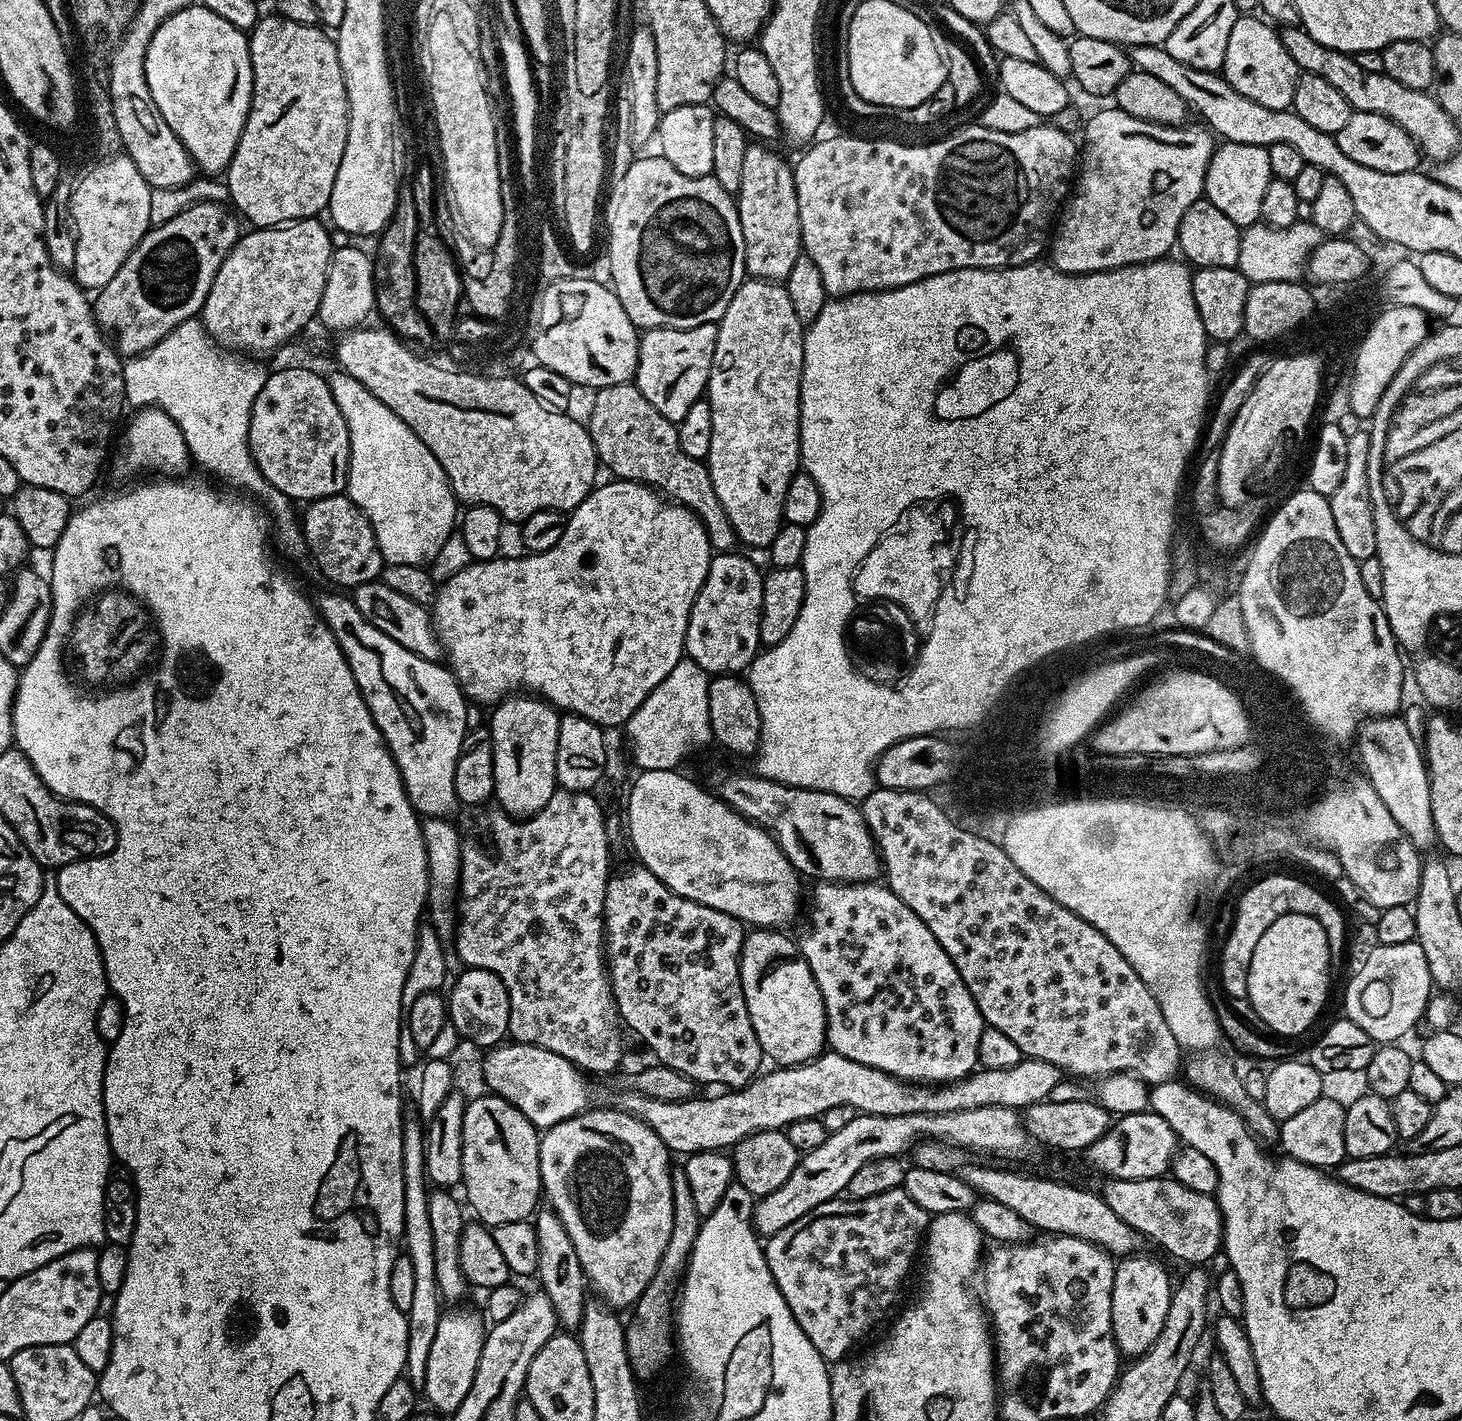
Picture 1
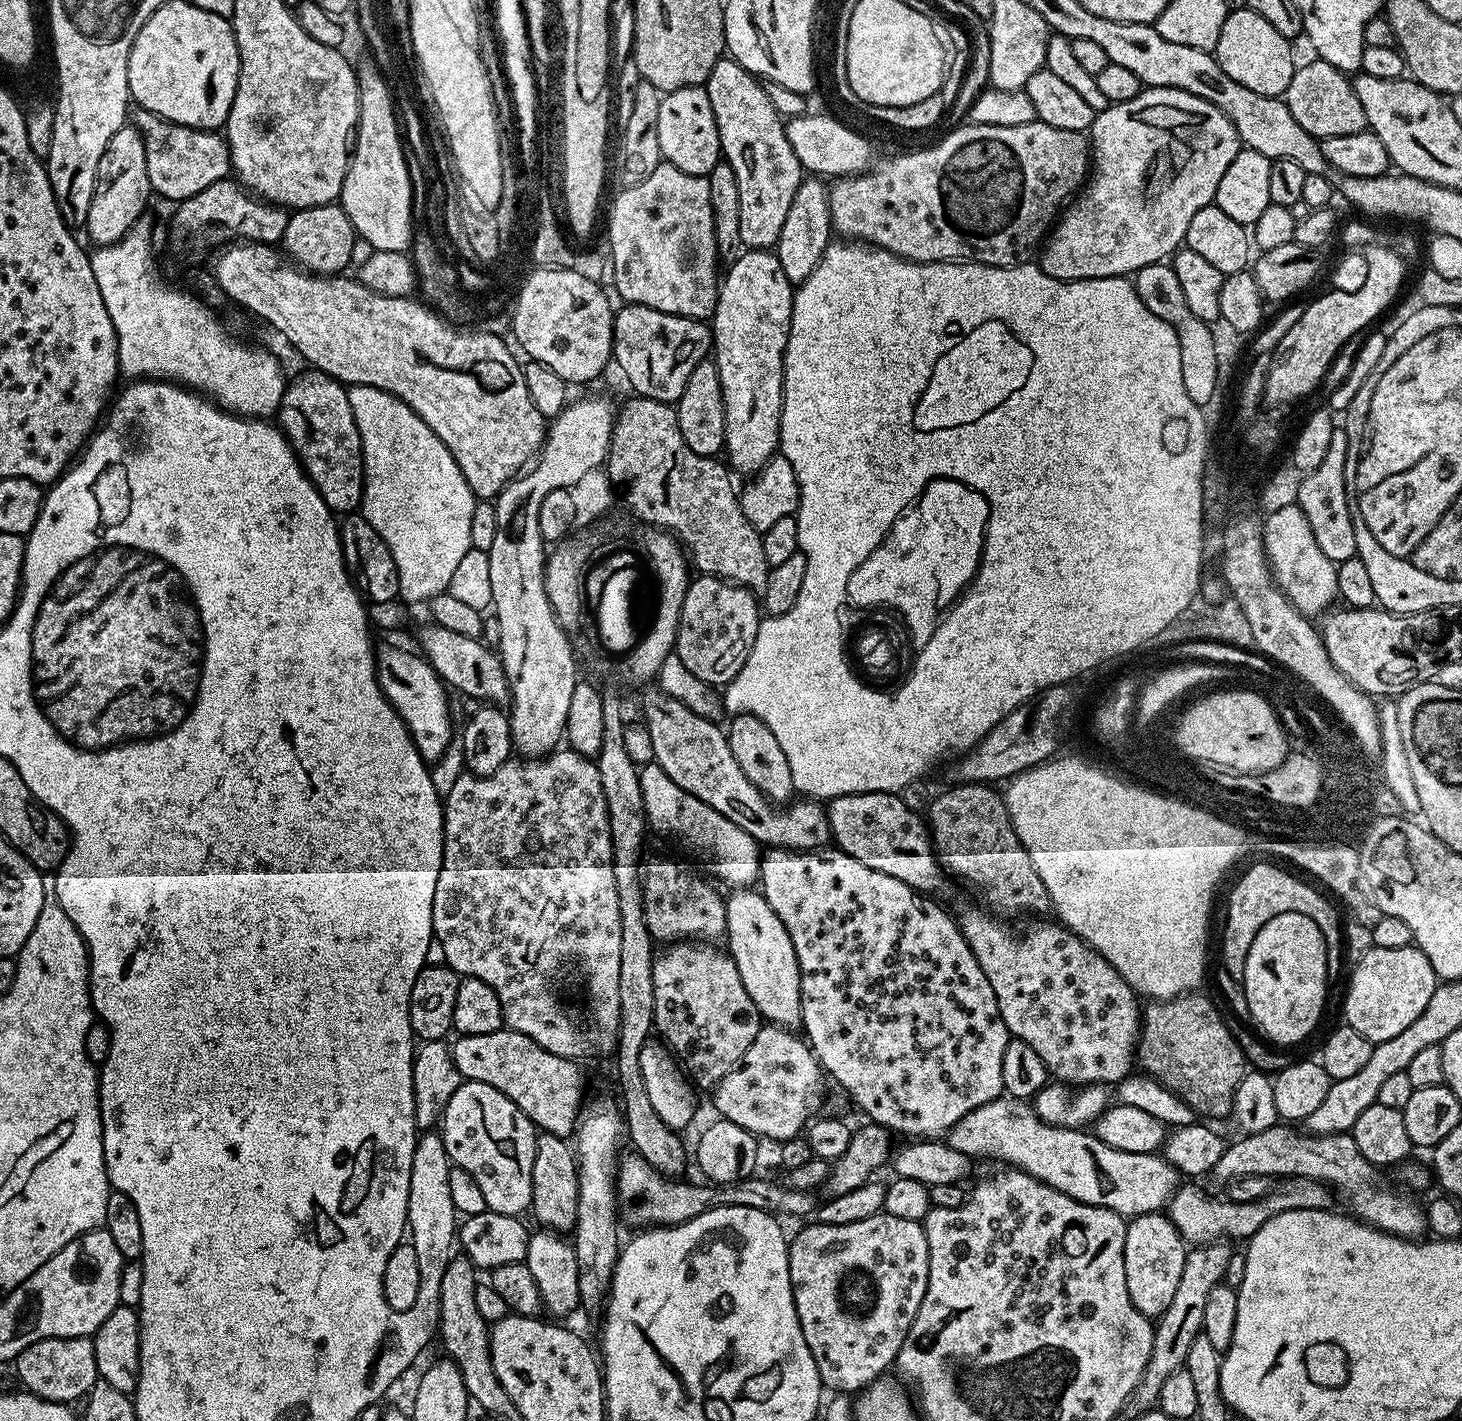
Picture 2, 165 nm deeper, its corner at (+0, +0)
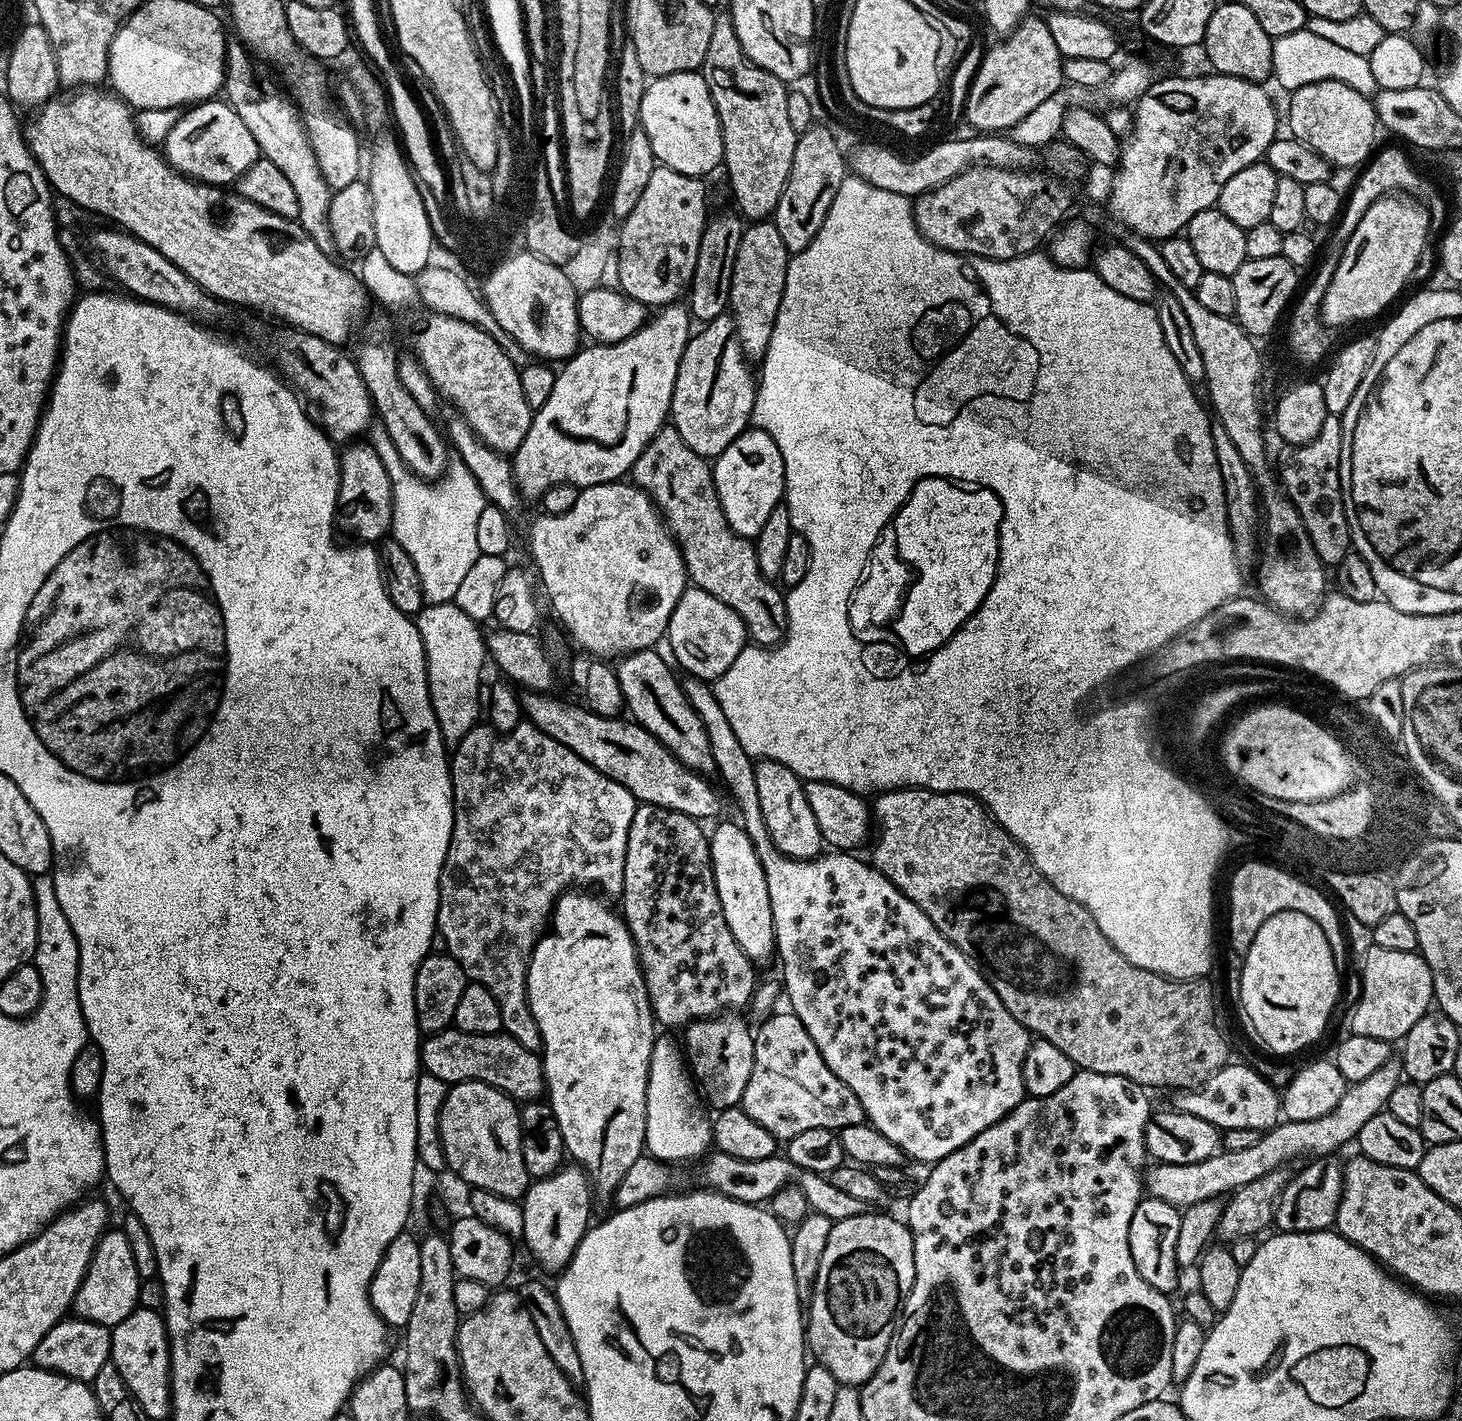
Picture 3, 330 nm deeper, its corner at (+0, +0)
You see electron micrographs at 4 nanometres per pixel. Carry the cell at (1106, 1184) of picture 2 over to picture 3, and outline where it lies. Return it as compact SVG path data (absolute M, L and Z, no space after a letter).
M1399 1059L1388 1060L1386 1066L1374 1070L1374 1074L1362 1078L1362 1082L1349 1084L1342 1094L1342 1102L1338 1102L1338 1106L1334 1106L1330 1114L1322 1114L1322 1118L1310 1118L1306 1122L1297 1120L1278 1122L1260 1135L1255 1146L1250 1146L1246 1150L1233 1152L1222 1150L1202 1162L1189 1164L1153 1163L1143 1173L1143 1187L1151 1199L1173 1204L1178 1210L1183 1210L1203 1200L1225 1197L1235 1192L1237 1188L1246 1186L1246 1182L1254 1182L1254 1178L1262 1178L1262 1174L1273 1172L1281 1166L1288 1166L1291 1160L1303 1161L1305 1158L1319 1158L1339 1153L1338 1150L1343 1144L1351 1145L1355 1141L1362 1126L1366 1126L1370 1118L1387 1109L1390 1093L1401 1079L1402 1065Z

